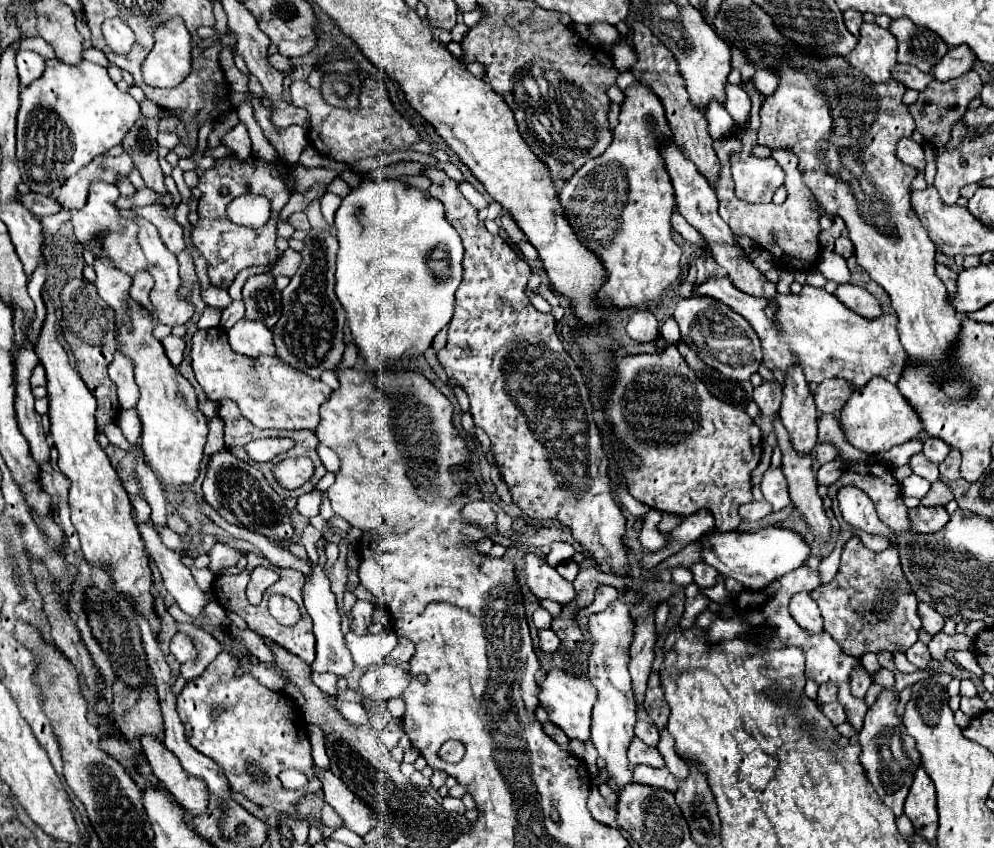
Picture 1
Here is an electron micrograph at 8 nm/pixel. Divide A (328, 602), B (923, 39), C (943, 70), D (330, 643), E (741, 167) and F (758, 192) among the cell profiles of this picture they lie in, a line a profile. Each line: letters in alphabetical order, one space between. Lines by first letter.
A D
B
C
E F

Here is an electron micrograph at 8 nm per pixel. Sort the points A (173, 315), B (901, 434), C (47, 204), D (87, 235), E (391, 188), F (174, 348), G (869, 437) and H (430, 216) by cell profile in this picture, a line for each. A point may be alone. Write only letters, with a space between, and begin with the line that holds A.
A
B G
C
D
E H
F

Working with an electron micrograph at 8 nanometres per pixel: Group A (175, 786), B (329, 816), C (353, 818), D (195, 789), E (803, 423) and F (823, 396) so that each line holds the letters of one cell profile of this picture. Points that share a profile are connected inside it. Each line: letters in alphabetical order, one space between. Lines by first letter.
A D
B
C
E
F

